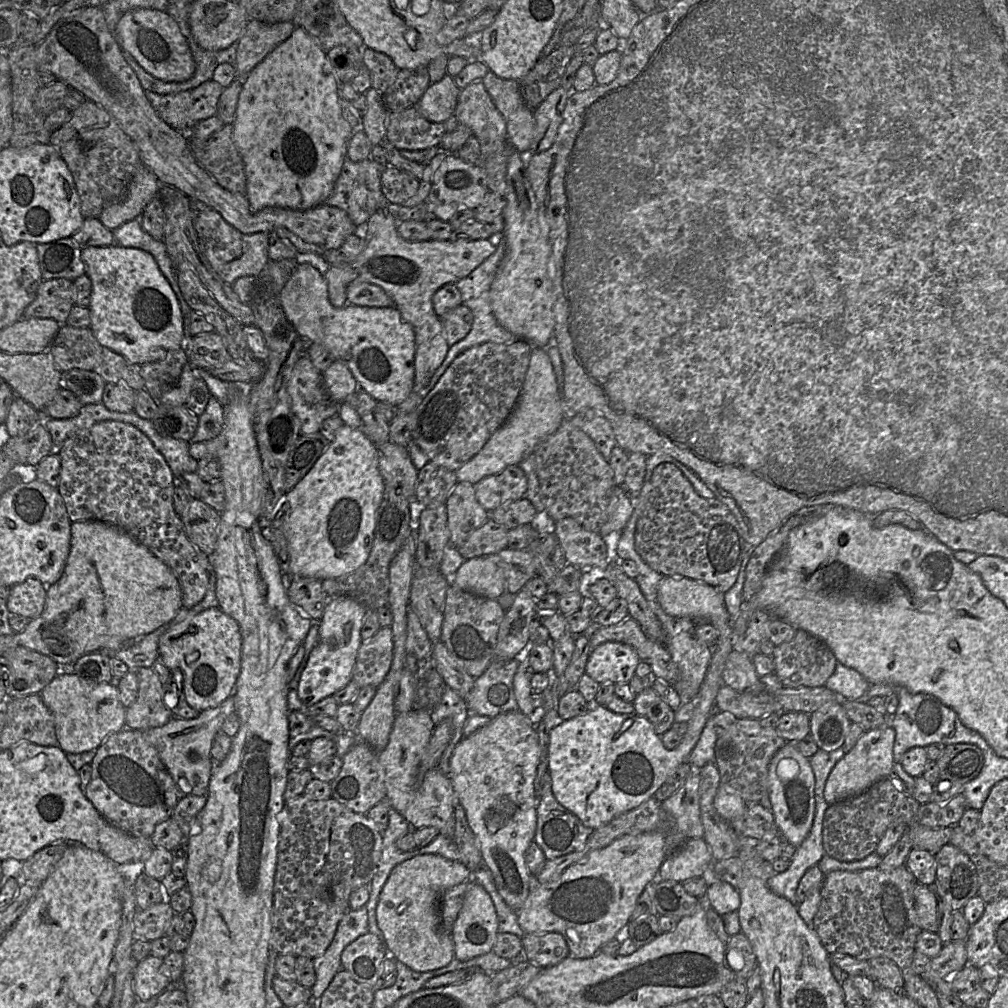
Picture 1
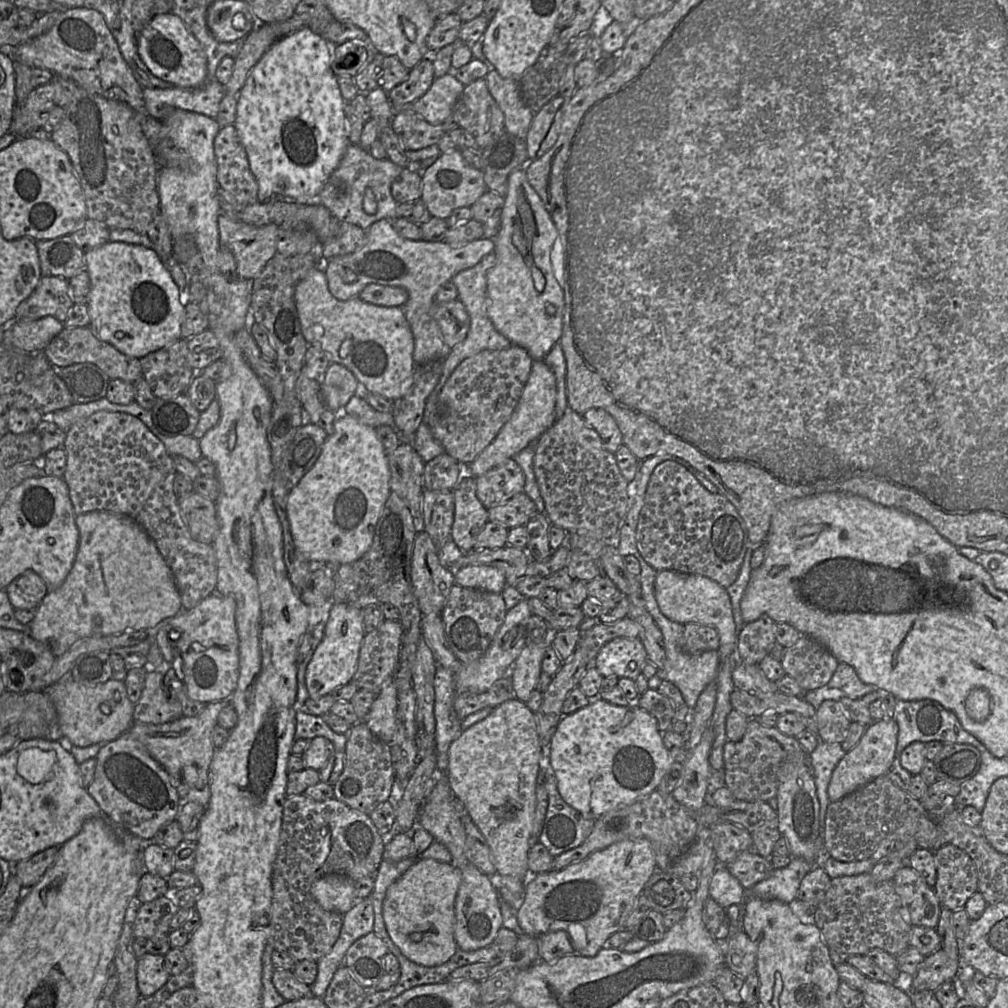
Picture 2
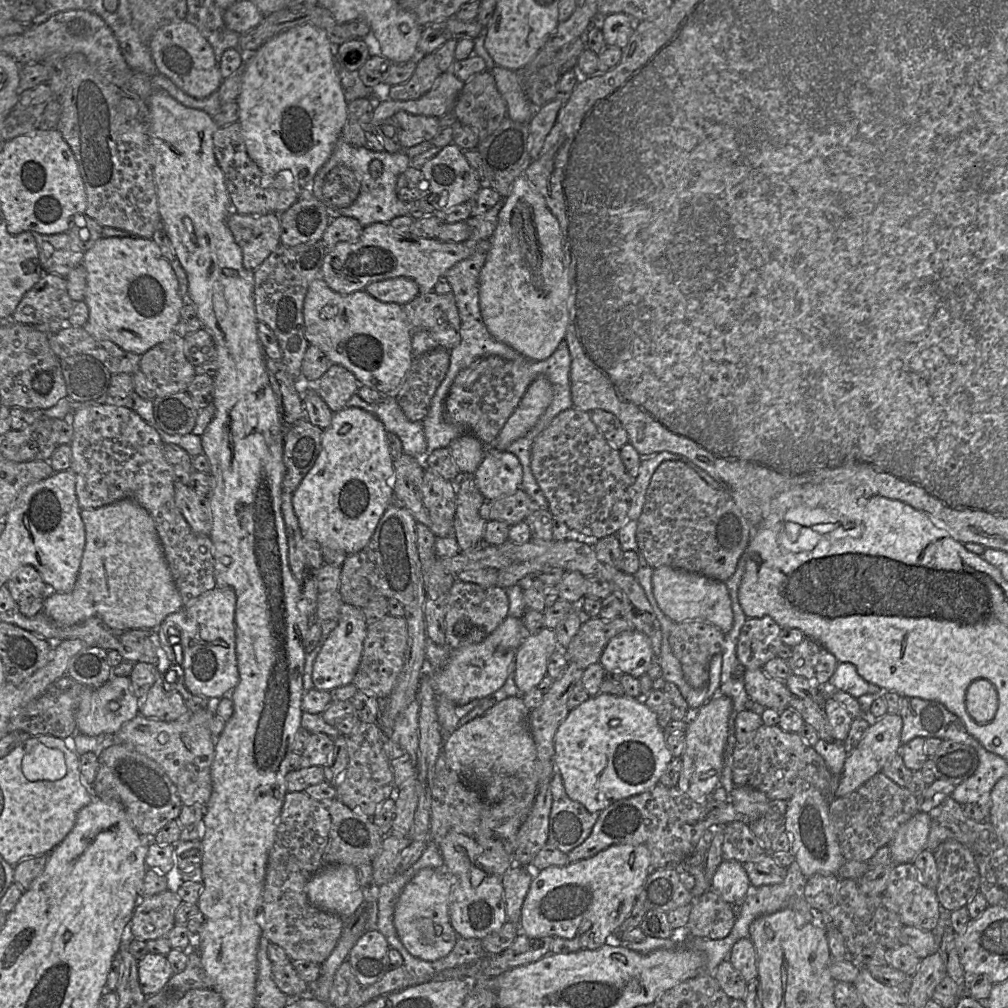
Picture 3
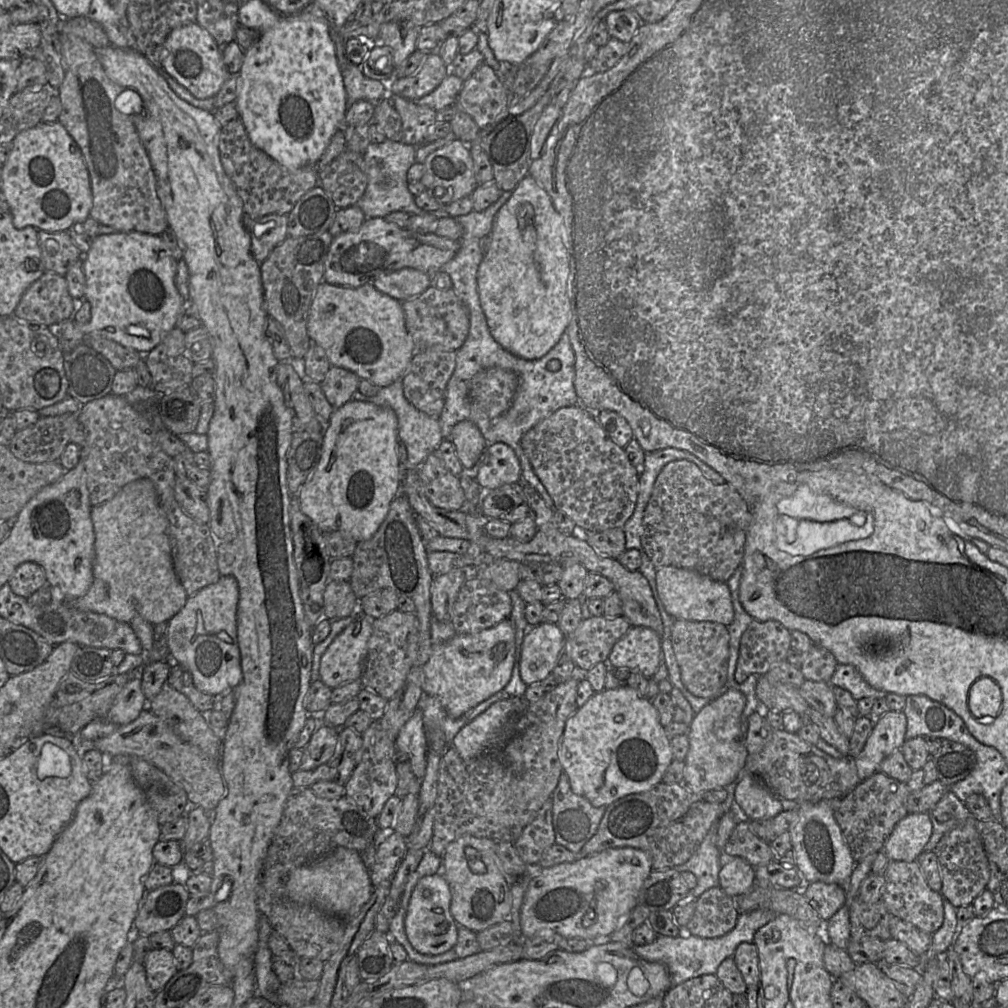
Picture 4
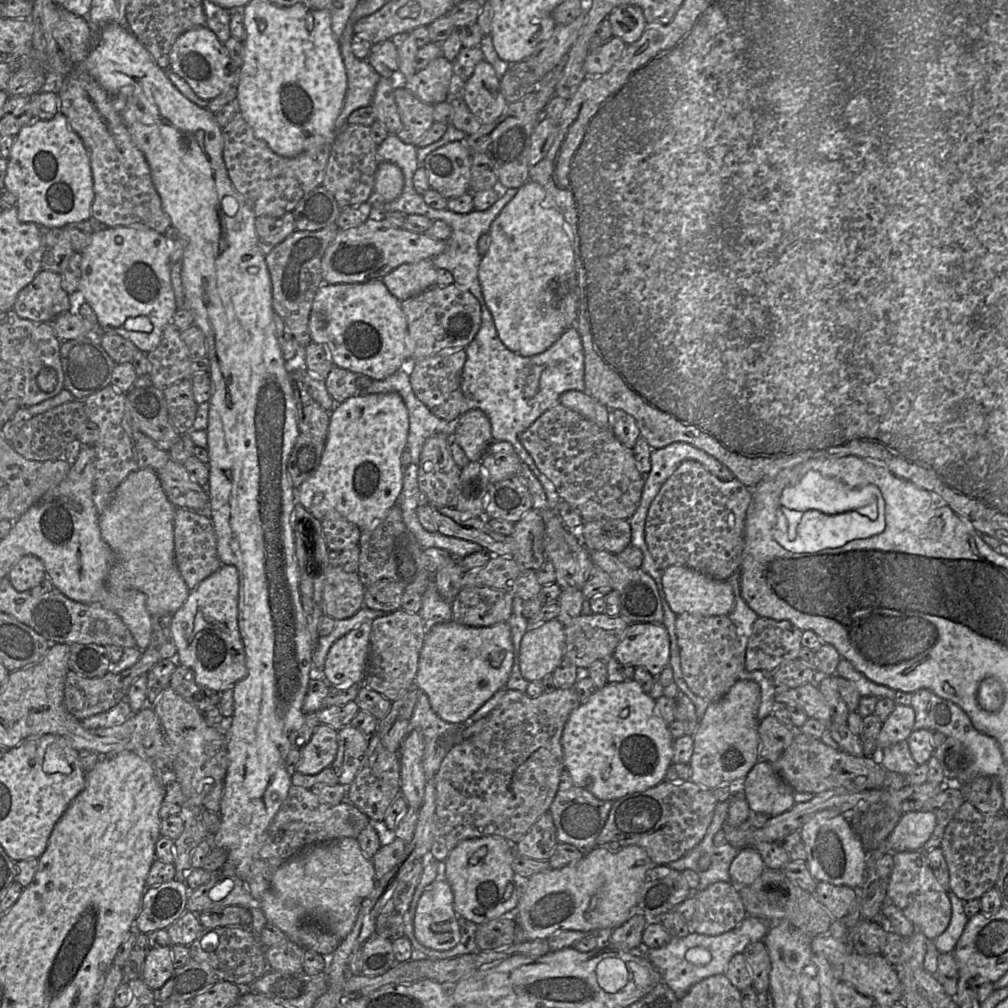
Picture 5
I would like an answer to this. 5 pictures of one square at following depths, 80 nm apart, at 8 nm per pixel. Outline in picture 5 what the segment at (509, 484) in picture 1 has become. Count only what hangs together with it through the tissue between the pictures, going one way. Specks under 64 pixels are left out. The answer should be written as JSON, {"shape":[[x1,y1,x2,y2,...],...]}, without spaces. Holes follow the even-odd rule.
{"shape":[[492,440,480,462,488,474,489,483,496,483,517,475,522,463,513,446,502,440]]}

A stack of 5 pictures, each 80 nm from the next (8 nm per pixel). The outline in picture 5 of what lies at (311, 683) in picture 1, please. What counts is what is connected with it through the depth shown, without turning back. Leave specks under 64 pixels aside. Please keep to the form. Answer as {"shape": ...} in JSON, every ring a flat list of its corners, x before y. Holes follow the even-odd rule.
{"shape":[[371,624,359,627,337,639,325,659,322,677,331,686,363,683,369,653]]}

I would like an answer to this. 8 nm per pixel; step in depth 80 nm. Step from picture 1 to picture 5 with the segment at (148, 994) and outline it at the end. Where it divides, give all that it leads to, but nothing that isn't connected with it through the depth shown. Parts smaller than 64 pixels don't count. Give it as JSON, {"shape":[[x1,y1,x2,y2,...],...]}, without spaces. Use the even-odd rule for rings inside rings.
{"shape":[[171,946,151,948,144,962,142,977,153,991,158,991,172,976,175,966]]}

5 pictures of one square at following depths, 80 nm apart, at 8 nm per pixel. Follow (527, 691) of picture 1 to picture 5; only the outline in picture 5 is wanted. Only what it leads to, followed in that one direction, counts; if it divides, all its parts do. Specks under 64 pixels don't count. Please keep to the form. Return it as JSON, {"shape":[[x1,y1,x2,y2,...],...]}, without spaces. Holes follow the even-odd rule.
{"shape":[[557,618,530,626,519,651,521,675,529,682,552,674,565,656,564,626]]}

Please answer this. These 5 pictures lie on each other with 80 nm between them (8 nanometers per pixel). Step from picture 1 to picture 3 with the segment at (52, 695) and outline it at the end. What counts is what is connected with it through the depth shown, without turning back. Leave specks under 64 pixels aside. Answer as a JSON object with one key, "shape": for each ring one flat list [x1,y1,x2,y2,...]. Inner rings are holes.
{"shape":[[112,676,103,685,84,689,75,713,77,731,89,735,114,735,128,721,139,714,141,701,134,695,129,676]]}

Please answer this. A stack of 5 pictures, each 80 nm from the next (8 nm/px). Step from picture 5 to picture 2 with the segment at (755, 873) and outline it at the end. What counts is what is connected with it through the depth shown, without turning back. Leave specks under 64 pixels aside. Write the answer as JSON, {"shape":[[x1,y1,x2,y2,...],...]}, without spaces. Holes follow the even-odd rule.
{"shape":[[719,865,710,881,709,896,721,907,727,909,733,904,744,904,747,899,747,890,724,865]]}

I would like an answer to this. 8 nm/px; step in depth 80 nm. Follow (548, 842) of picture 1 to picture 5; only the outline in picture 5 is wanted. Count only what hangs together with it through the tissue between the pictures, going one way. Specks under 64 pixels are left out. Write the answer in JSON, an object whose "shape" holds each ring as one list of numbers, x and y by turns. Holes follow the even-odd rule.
{"shape":[[564,768,557,794,549,808,558,842,571,844,584,855,588,854,596,847,596,839,605,825,613,802,600,800,586,789,576,786]]}

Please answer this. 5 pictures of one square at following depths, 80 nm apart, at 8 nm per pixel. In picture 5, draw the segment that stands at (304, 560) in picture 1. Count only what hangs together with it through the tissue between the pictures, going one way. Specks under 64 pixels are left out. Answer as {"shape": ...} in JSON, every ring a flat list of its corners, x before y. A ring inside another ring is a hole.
{"shape":[[397,392,366,395,355,394,347,398,330,412,328,432,319,467,311,477,303,481,302,484,295,490,298,503,300,503,318,520,323,520,329,513,338,513,348,521,357,525,360,531,372,529,377,523,381,522,387,516,390,508,395,505,396,499,401,492,403,472,400,457,407,444,408,430,409,418,407,407,402,397]]}

